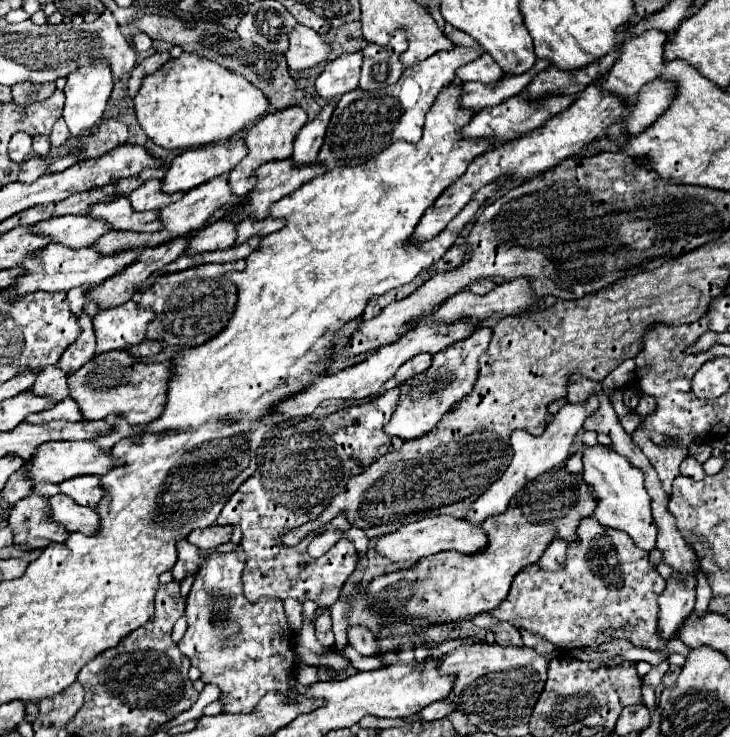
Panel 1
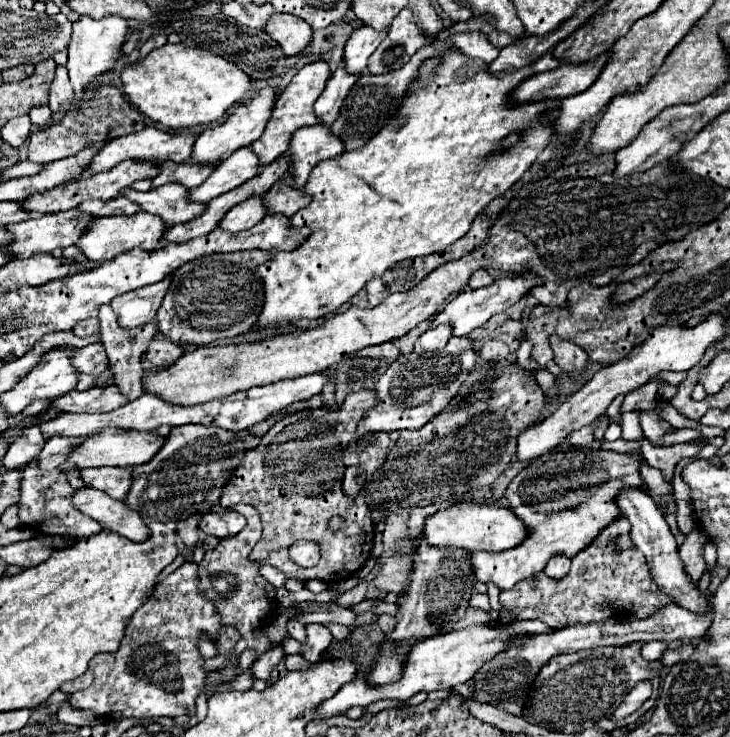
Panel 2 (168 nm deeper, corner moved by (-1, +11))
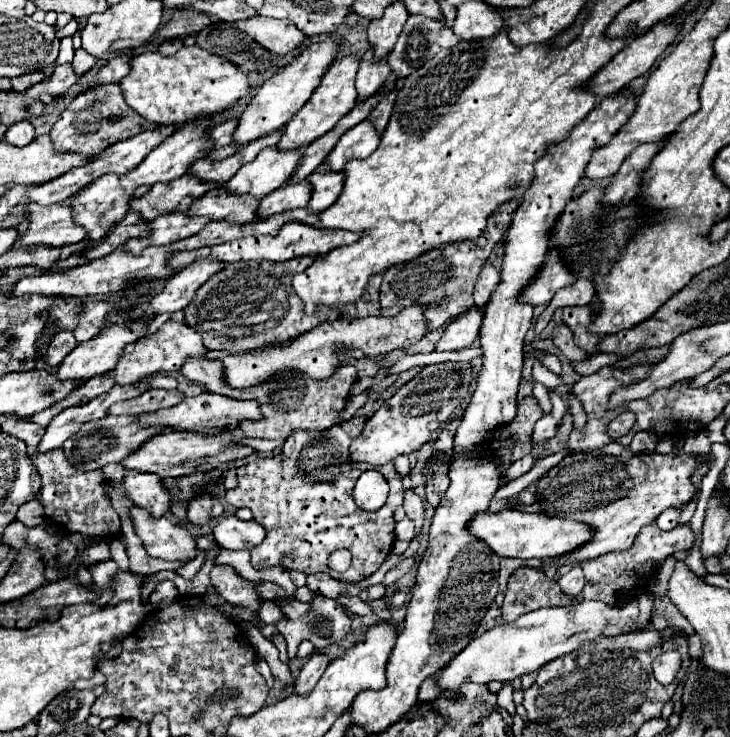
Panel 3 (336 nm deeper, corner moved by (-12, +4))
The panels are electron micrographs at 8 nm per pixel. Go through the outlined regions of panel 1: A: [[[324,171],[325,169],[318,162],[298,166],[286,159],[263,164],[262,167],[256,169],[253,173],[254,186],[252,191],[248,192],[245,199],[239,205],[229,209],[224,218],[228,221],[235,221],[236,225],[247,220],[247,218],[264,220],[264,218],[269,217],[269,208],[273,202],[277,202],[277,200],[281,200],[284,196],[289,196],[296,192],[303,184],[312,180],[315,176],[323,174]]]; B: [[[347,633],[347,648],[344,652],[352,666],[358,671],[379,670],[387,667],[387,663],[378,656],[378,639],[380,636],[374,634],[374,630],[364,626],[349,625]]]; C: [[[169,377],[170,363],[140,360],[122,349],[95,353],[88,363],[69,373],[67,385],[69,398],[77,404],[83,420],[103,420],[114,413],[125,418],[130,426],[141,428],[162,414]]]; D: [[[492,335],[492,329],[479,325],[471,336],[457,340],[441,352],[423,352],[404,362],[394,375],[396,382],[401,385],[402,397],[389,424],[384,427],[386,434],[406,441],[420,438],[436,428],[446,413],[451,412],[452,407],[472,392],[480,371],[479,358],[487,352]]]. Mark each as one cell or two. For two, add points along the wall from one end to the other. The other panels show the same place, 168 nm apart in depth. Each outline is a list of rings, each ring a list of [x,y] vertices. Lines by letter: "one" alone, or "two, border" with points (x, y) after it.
A: one
B: two, border (348, 643), (362, 655), (377, 656)
C: one
D: two, border (433, 354), (430, 364), (424, 372), (414, 375), (401, 385)

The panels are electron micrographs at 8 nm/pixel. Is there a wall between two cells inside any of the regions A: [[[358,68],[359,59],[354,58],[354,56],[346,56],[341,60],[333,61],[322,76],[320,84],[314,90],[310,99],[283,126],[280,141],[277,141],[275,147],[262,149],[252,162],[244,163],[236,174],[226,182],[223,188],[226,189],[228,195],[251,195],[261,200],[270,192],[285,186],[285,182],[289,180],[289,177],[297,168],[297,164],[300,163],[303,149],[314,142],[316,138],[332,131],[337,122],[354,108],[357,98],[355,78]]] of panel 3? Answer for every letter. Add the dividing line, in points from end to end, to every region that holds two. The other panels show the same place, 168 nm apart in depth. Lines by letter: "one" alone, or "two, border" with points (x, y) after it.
A: two, border (274, 147), (282, 151), (302, 149)

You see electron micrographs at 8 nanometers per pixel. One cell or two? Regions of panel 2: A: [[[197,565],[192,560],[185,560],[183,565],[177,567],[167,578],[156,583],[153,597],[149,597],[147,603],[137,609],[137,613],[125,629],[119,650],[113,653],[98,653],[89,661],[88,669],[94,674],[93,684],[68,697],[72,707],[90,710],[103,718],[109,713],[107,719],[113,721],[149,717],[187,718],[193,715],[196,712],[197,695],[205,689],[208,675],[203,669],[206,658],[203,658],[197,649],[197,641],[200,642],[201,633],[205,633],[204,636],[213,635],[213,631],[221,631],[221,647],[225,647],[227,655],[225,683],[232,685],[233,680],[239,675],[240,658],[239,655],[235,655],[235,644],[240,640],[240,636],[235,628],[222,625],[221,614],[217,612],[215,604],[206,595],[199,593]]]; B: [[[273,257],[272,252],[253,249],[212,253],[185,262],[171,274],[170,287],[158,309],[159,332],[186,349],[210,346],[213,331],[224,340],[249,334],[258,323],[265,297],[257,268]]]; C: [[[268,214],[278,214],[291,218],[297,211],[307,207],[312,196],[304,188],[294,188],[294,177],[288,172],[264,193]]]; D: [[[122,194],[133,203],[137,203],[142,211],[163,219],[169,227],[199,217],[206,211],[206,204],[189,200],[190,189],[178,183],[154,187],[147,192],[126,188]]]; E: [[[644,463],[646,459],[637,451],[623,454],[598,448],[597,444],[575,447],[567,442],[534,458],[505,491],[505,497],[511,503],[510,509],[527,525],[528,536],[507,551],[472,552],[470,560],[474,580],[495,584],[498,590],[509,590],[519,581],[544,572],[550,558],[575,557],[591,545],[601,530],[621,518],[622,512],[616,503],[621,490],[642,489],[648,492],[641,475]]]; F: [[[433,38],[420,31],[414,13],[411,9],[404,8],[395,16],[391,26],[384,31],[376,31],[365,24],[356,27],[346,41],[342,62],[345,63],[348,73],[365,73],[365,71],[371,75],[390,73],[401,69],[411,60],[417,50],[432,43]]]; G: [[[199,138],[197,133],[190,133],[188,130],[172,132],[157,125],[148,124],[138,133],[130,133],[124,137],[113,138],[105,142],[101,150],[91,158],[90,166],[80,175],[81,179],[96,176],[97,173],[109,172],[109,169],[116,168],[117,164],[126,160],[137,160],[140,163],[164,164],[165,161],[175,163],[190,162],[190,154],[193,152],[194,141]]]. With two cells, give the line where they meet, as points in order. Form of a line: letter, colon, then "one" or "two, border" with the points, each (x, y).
A: one
B: one
C: one
D: one
E: one
F: two, border (388, 29), (384, 38), (368, 57), (366, 70)
G: one

